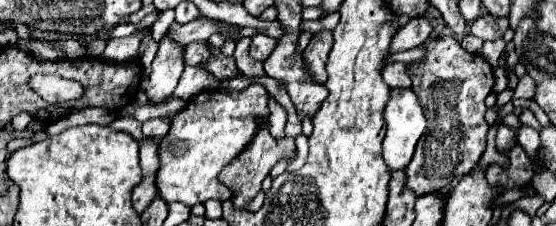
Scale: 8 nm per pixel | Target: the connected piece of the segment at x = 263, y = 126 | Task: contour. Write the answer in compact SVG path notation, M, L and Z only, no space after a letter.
M261 118L259 120L259 130L255 132L253 140L247 144L247 148L235 158L231 160L219 174L219 180L231 188L233 192L233 198L231 198L231 204L233 208L237 210L247 210L247 204L257 196L257 192L261 190L261 182L263 178L271 172L271 168L277 164L277 160L281 160L283 156L289 156L295 152L295 144L293 140L277 140L271 136L269 132L269 122L267 118Z

